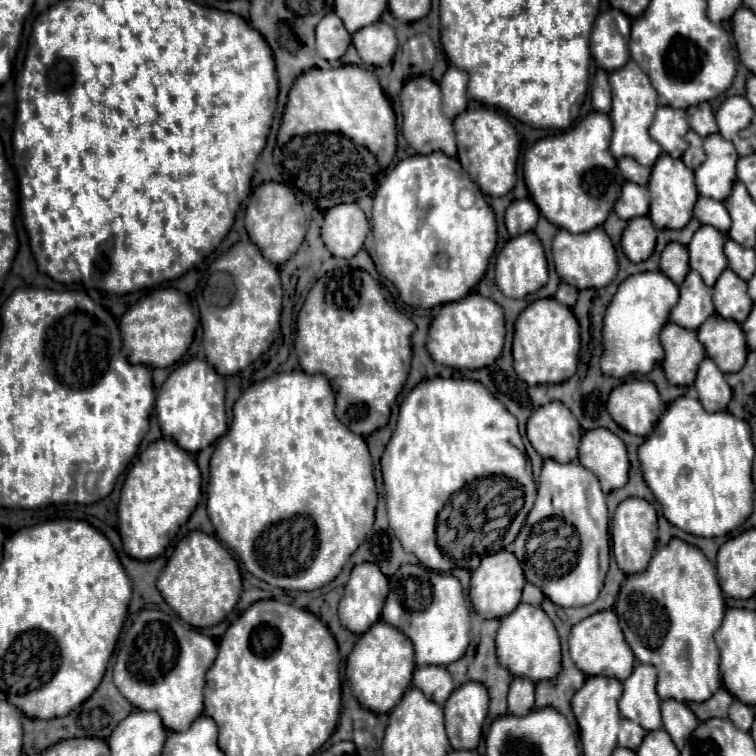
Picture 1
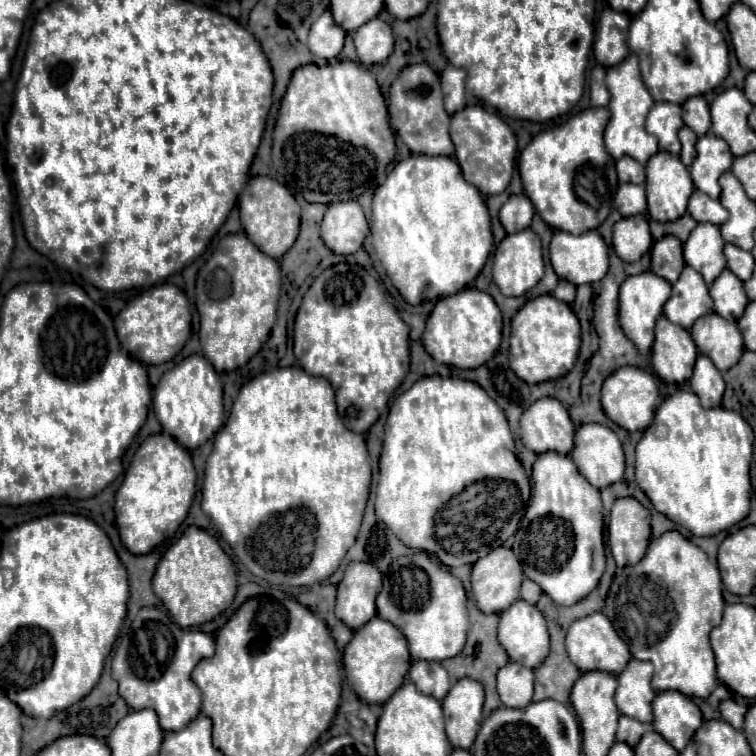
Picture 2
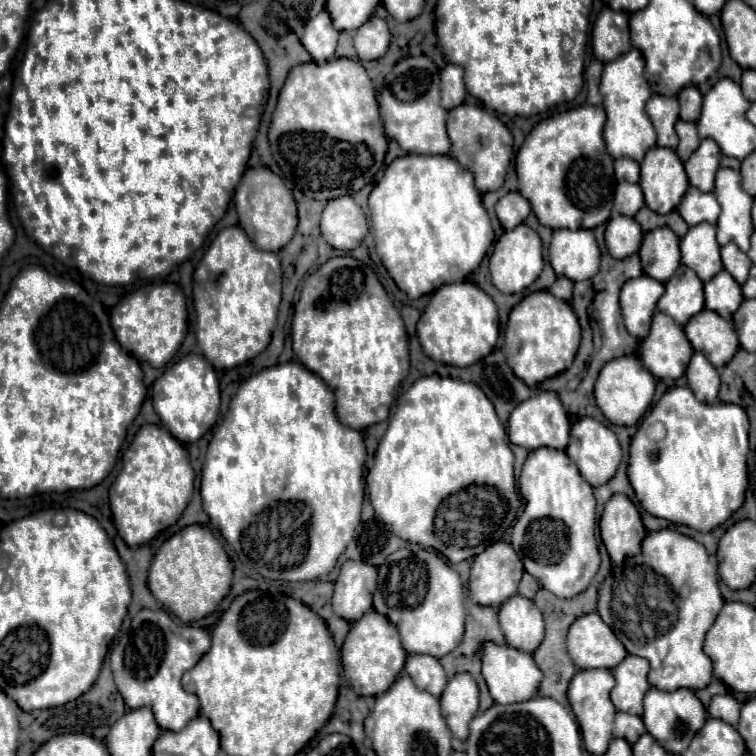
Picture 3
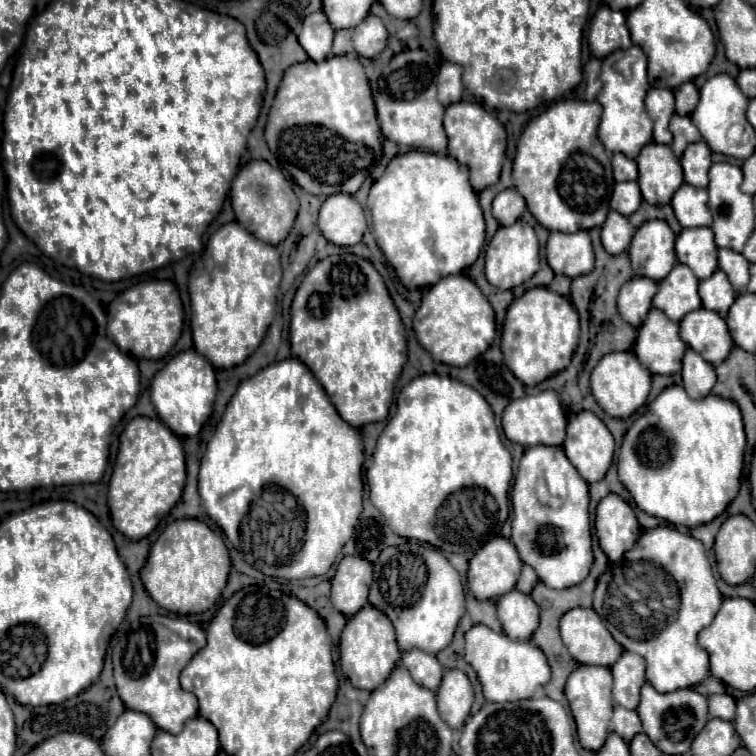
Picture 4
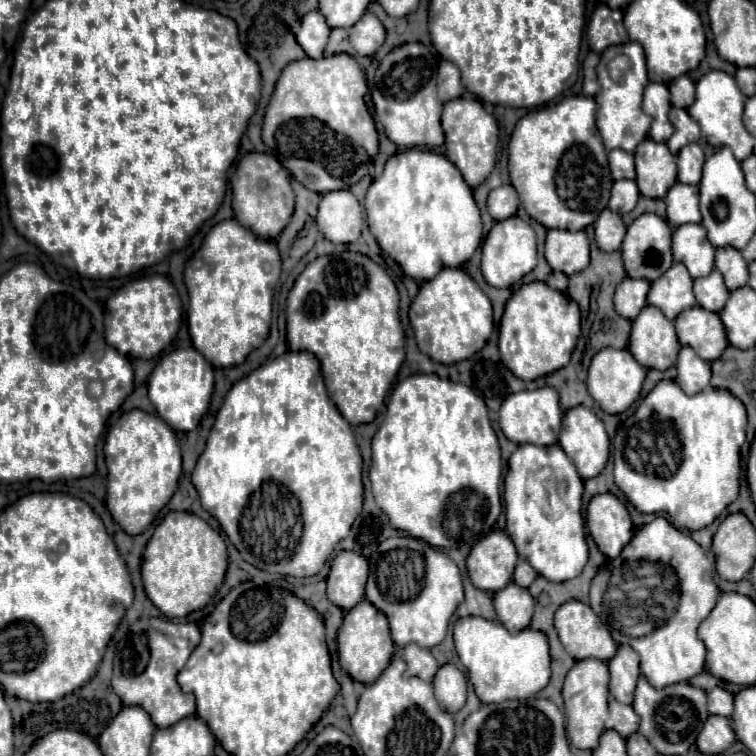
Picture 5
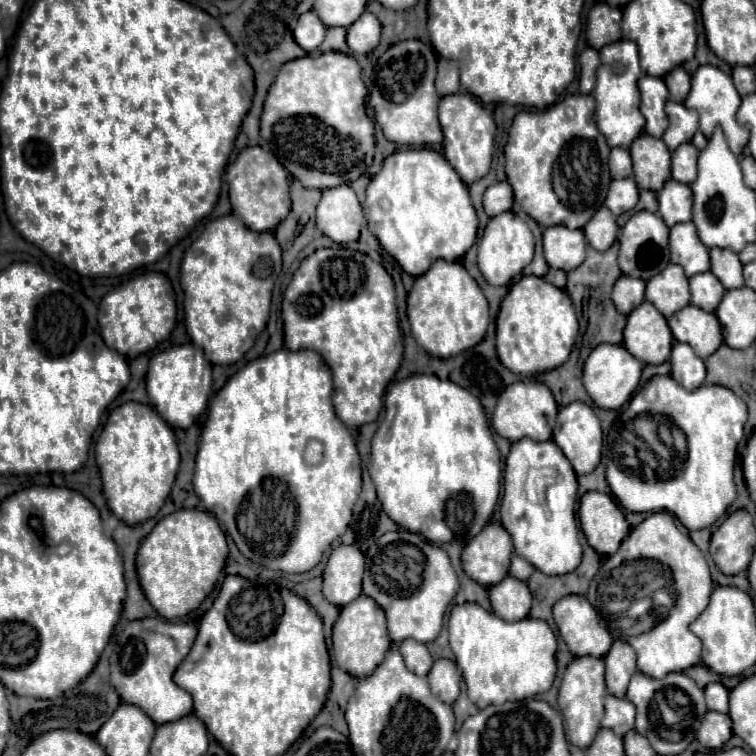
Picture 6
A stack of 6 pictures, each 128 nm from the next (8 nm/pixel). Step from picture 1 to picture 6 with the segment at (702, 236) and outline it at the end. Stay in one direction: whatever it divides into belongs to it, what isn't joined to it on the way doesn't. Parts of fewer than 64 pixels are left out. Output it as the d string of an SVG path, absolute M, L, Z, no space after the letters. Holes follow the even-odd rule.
M684 222L670 228L670 254L672 262L680 264L688 278L710 270L710 252L698 238L694 222Z

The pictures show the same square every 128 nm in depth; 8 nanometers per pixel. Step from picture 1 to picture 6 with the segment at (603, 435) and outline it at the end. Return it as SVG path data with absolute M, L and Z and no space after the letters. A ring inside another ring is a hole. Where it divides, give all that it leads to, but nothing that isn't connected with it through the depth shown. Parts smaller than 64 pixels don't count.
M584 402L560 408L552 440L562 448L576 474L590 474L600 464L602 426L594 410Z

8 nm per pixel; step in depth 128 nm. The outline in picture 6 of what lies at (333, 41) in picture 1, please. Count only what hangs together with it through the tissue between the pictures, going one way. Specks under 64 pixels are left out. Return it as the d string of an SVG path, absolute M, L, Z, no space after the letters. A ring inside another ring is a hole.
M304 12L304 16L300 16L298 26L294 30L294 40L306 52L314 52L322 44L324 34L326 34L326 26L316 16L316 12Z

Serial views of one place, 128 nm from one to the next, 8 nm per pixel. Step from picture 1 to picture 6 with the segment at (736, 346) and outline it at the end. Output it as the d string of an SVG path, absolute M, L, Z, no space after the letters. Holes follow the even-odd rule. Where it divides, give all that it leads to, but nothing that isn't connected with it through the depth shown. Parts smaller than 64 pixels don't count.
M692 304L684 306L680 312L668 318L668 326L678 342L686 342L700 358L708 358L714 354L722 340L722 328L716 314L704 312Z

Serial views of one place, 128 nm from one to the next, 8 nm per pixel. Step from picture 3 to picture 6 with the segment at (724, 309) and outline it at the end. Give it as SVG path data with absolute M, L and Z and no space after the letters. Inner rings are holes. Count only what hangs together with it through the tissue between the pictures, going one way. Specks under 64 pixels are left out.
M712 272L692 276L690 288L692 288L692 304L696 304L706 312L714 312L726 292L726 288L720 284L720 280Z

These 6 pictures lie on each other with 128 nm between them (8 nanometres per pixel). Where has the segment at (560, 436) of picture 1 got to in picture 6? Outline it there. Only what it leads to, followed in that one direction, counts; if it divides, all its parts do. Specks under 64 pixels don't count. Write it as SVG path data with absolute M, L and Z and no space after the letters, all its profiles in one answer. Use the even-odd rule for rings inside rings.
M516 382L516 384L508 386L506 392L500 396L496 410L492 414L492 426L502 438L506 438L510 442L518 442L522 438L532 438L532 440L544 442L544 440L552 438L556 414L558 414L558 404L546 384Z

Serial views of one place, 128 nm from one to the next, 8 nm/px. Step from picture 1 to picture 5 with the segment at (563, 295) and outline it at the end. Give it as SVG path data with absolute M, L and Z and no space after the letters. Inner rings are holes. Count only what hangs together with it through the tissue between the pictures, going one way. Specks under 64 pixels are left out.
M552 272L550 278L546 280L546 284L548 284L550 288L554 288L554 290L564 292L564 290L568 288L568 276L564 276L562 272Z

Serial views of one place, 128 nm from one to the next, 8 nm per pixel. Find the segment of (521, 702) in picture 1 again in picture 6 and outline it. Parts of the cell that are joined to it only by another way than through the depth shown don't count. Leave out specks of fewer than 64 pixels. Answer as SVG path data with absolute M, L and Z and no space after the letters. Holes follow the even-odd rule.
M460 604L452 608L450 648L468 686L468 698L478 706L504 704L532 698L550 690L556 676L556 636L544 620L524 618L506 622L478 604Z

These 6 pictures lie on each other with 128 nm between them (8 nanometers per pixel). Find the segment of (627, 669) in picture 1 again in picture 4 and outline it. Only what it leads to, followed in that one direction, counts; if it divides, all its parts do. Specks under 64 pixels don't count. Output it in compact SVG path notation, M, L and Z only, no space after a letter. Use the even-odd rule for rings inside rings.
M592 608L566 612L560 620L560 634L578 664L612 666L624 652Z

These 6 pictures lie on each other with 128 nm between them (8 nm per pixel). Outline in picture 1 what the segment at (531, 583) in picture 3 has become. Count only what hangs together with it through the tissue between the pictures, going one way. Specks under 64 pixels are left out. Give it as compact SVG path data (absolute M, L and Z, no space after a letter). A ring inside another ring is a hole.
M526 584L524 586L524 596L522 596L522 602L526 604L532 604L532 606L540 606L544 600L544 594L534 586L534 584Z

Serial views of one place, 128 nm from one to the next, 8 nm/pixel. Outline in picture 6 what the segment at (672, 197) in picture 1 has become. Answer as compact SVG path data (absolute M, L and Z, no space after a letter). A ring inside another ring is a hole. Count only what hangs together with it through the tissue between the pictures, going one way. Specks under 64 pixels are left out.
M640 134L630 148L630 156L640 190L658 192L670 180L670 150L660 138Z

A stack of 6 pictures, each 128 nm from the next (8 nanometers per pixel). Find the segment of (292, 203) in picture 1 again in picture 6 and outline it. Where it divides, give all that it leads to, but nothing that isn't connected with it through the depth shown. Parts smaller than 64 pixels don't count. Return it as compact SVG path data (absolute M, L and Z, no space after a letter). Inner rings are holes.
M246 148L238 154L238 158L228 166L226 180L230 186L230 202L232 214L238 216L248 228L256 232L274 232L276 226L290 212L290 196L288 196L288 172L286 168L262 148Z

